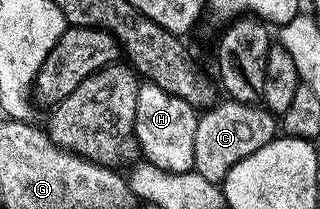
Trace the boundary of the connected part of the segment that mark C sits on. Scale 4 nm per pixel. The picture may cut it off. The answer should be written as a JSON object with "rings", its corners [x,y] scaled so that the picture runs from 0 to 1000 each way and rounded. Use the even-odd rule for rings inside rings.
{"rings":[[[722,474],[691,478],[656,522],[634,526],[619,555],[619,627],[606,627],[606,818],[631,837],[631,856],[656,856],[678,876],[697,876],[709,823],[738,780],[747,780],[775,742],[791,742],[813,703],[825,703],[869,651],[869,560],[822,498],[772,502]]]}

